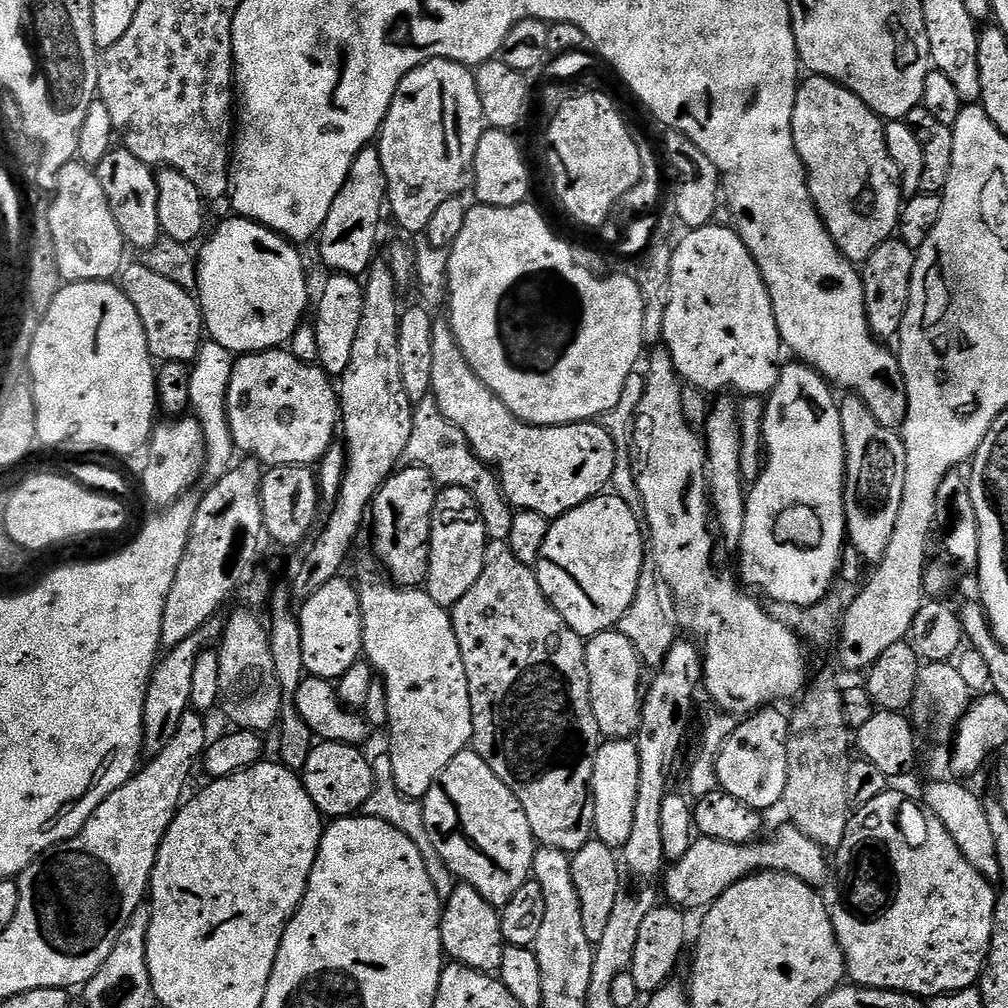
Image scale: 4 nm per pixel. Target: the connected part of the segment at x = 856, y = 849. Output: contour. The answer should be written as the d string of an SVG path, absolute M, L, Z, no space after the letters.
M889 790L851 813L842 846L834 852L834 884L836 880L840 897L830 911L851 983L933 998L973 987L984 973L998 892L993 881L982 878L962 858L962 850L958 850L942 821L916 804L902 793Z

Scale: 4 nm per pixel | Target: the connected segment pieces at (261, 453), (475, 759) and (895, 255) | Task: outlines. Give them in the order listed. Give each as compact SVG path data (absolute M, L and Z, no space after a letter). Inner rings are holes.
M269 350L266 352L250 352L241 355L239 359L232 365L232 373L230 374L230 386L226 394L226 414L228 415L228 425L230 426L230 434L232 435L232 443L237 449L244 451L243 455L248 458L255 458L260 461L261 465L268 468L277 468L278 466L286 466L287 464L303 464L312 466L319 462L326 454L326 450L338 436L338 425L341 423L340 414L340 398L338 395L337 385L334 383L333 377L329 376L323 368L315 363L307 364L302 362L297 356L293 356L288 350Z
M465 750L438 774L422 807L430 842L434 842L452 875L457 881L474 886L486 902L503 910L531 877L538 847L530 822L526 822L526 810L522 810L510 786L486 766L475 750Z
M899 238L882 242L882 246L878 246L878 250L874 250L874 254L870 254L870 258L863 261L860 281L866 302L866 318L873 336L881 342L895 341L900 335L902 318L906 318L906 306L910 302L910 278L914 274L915 265L916 252L910 246L906 246L906 242L902 242Z

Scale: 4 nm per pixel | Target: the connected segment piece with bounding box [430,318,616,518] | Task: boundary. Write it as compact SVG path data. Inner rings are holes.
M437 319L433 323L433 336L430 395L437 400L438 410L468 439L474 455L495 471L500 489L504 491L504 496L513 509L537 512L549 518L564 516L570 510L601 495L611 485L616 469L616 443L603 423L560 424L557 428L538 428L534 424L524 423L484 385L478 374L474 374L447 319Z

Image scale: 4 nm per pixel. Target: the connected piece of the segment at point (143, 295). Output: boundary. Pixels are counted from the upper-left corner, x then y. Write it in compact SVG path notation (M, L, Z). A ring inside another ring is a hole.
M142 262L129 263L121 273L120 287L134 308L146 332L148 353L157 361L193 363L204 342L203 316L199 301L184 288L150 270Z

